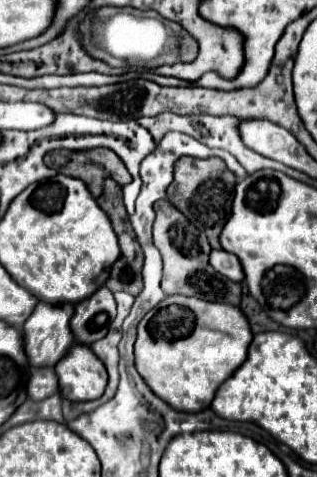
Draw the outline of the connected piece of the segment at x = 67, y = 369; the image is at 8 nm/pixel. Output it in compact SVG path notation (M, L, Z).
M73 345L71 353L55 365L59 377L59 395L67 401L93 401L103 395L107 371L99 357L87 345Z

